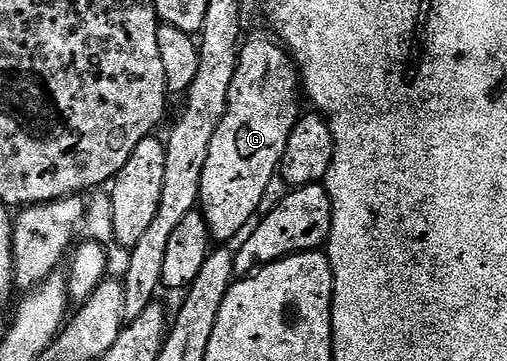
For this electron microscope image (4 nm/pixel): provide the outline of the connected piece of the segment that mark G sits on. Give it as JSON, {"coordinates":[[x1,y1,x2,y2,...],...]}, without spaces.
{"coordinates":[[255,33,246,38,229,87,227,110,201,171,198,208,216,242,231,243,227,241,238,238,252,224,251,216,260,212,259,204,279,172,285,143,300,119,299,97,301,101,299,71,286,48,271,35]]}

